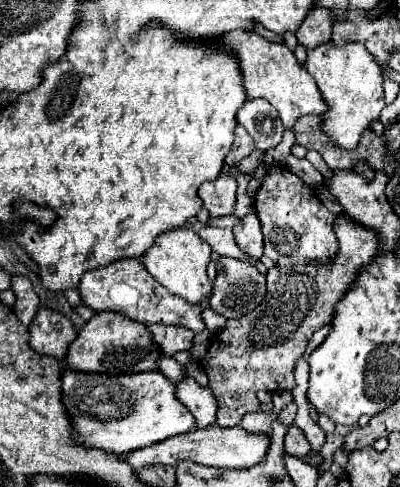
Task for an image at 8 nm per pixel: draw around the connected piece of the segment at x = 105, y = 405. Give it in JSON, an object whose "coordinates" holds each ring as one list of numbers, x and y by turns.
{"coordinates":[[72,368,62,370,62,404,68,412,74,442,86,448,100,448,110,454,122,456,124,452,132,452,156,442,162,442,170,436,186,434,194,426,194,416,188,412,184,404,176,398,174,382,162,374,140,372,140,374,120,374,120,376,104,376,90,374]]}

